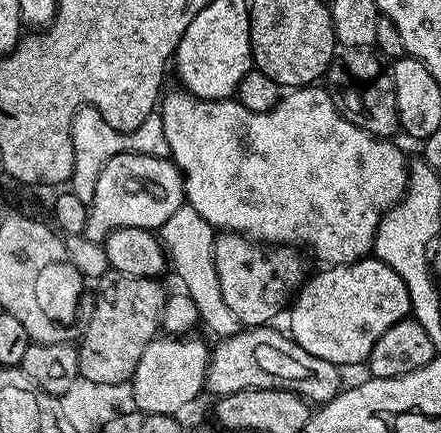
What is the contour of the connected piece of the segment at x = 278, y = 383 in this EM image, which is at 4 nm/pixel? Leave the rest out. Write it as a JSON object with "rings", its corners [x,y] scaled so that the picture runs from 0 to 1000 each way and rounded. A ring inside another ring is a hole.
{"rings":[[[551,755],[526,778],[510,778],[485,790],[478,827],[469,841],[467,905],[488,908],[490,919],[528,912],[528,903],[565,903],[567,898],[644,898],[664,903],[698,931],[739,931],[753,926],[780,896],[782,882],[771,845],[746,838],[746,829],[719,829],[719,820],[701,820],[692,801],[683,801],[649,767],[630,769],[624,755]]]}

